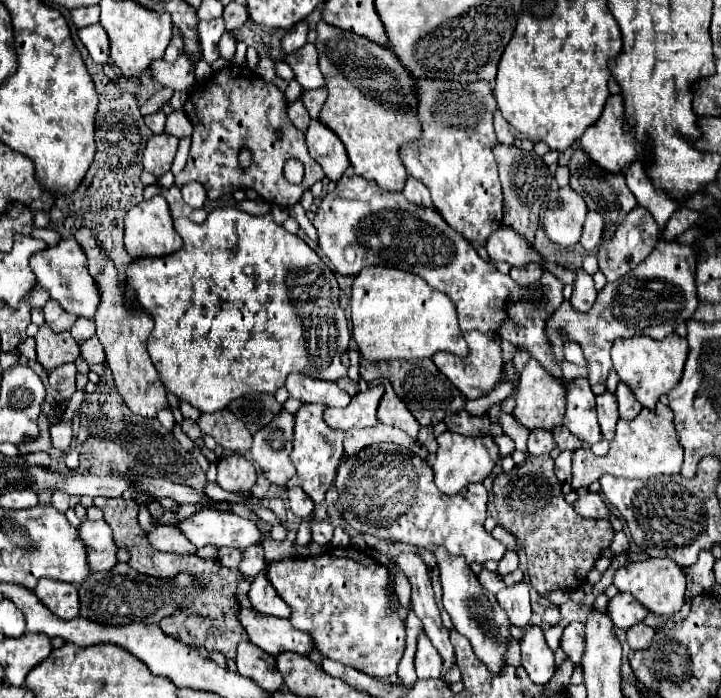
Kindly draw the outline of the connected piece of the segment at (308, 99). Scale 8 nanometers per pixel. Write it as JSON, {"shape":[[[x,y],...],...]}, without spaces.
{"shape":[[[320,87],[320,89],[312,89],[312,91],[304,91],[302,93],[302,101],[310,113],[312,119],[318,119],[318,113],[326,101],[326,87]]]}

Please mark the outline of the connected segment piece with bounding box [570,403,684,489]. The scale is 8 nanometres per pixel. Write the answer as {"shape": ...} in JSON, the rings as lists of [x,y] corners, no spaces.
{"shape":[[[658,405],[656,411],[642,409],[636,419],[624,421],[620,419],[616,425],[616,435],[610,443],[610,451],[604,457],[596,457],[590,449],[578,449],[572,455],[572,489],[588,487],[600,475],[610,473],[628,479],[648,479],[656,475],[674,475],[680,473],[683,463],[683,448],[676,441],[674,423],[672,423],[672,409],[666,405]]]}

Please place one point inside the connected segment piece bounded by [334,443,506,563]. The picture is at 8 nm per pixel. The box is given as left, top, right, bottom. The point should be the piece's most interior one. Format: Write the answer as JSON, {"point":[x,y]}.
{"point":[389,492]}

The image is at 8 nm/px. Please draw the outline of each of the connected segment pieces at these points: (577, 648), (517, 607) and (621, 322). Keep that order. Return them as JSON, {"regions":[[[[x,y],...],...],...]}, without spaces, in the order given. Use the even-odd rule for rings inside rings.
{"regions":[[[[572,621],[570,625],[566,625],[560,647],[564,649],[566,657],[570,657],[574,665],[578,665],[584,653],[584,623]]],[[[516,583],[512,587],[504,587],[498,595],[496,595],[500,607],[506,611],[508,619],[512,625],[516,627],[526,627],[530,623],[530,593],[528,593],[528,585]]],[[[660,241],[660,247],[656,247],[636,269],[632,269],[632,273],[606,283],[588,313],[580,313],[570,305],[570,301],[564,301],[546,321],[546,337],[558,365],[564,363],[564,337],[582,347],[584,359],[588,361],[588,379],[592,393],[600,395],[606,391],[604,383],[608,371],[612,369],[610,347],[618,337],[648,335],[652,339],[664,339],[666,335],[674,333],[676,325],[690,319],[696,307],[698,291],[694,249],[690,245],[680,245],[674,241]]]]}

